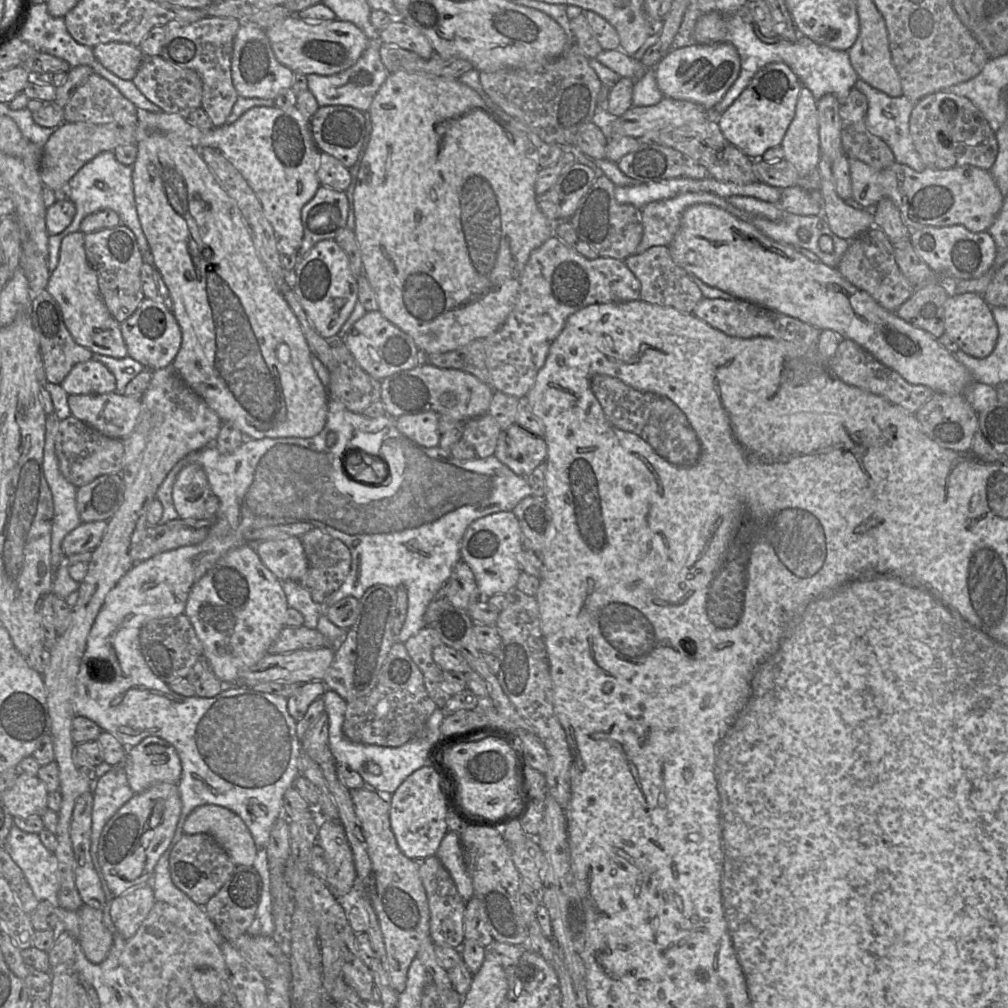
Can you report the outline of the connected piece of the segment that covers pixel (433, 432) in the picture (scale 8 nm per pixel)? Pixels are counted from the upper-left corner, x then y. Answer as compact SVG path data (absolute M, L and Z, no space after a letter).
M434 411L421 412L396 418L395 425L401 435L424 448L439 445L440 416Z

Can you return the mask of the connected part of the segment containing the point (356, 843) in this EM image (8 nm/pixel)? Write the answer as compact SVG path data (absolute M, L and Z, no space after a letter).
M303 751L299 757L299 774L318 788L328 786L353 853L357 884L370 900L380 925L386 948L384 970L390 986L400 994L406 988L411 963L418 957L423 942L429 938L430 910L417 861L402 853L390 827L391 794L366 786L349 790L336 779L327 783L320 766Z

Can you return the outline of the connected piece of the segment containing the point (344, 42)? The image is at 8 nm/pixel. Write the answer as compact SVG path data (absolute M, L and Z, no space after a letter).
M292 14L265 29L276 59L295 73L329 76L340 73L362 56L370 40L353 23L342 20L308 21Z

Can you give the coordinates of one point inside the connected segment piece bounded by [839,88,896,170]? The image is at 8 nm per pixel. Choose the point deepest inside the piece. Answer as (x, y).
(857, 142)

